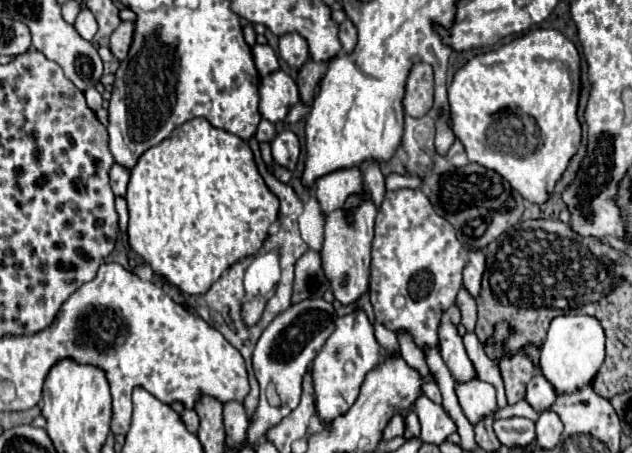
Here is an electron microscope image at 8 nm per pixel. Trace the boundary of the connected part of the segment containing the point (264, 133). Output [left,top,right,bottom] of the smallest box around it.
[256,120,276,142]

